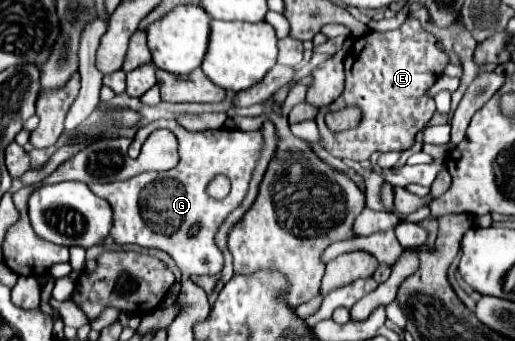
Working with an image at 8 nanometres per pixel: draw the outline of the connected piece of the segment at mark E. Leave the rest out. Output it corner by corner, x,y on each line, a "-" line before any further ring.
406,19
402,27
394,31
370,31
362,35
358,41
354,41
352,51
344,59
346,87
330,105
330,111
340,111
348,105
354,105
362,111
362,121
352,131
332,133
326,127
322,113
318,113
316,123
324,141
324,149
338,159
352,161
366,161
376,151
386,153
410,149
416,133
428,125
436,111
434,99
426,97
426,89
438,79
436,69
440,69
442,75
446,63
448,55
436,47
434,35
424,31
418,19

